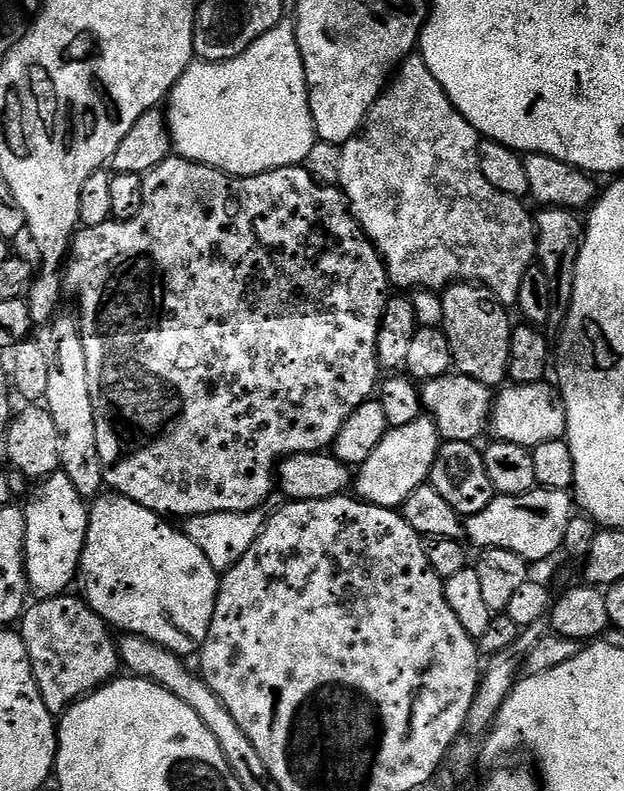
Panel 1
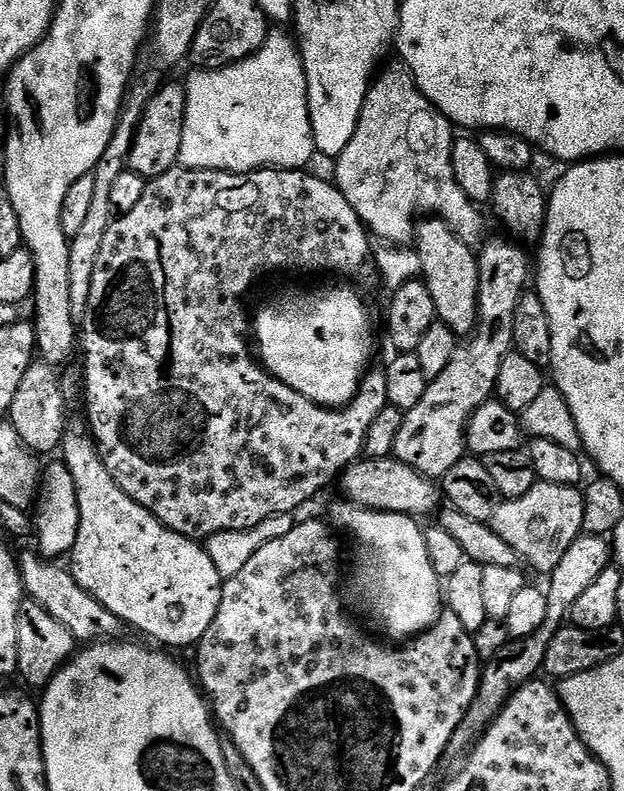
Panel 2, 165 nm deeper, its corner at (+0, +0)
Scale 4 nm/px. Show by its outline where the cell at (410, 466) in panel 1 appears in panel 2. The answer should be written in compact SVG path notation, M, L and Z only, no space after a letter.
M485 239L484 249L478 252L476 329L457 347L454 358L450 358L450 366L429 383L426 394L422 394L422 402L404 413L403 428L395 443L395 459L406 462L406 466L418 474L437 482L443 481L446 470L450 470L454 462L465 459L468 419L476 413L478 406L493 399L502 358L513 351L514 309L518 306L518 298L522 298L529 287L530 268L528 272L525 249L511 239L503 239Z

